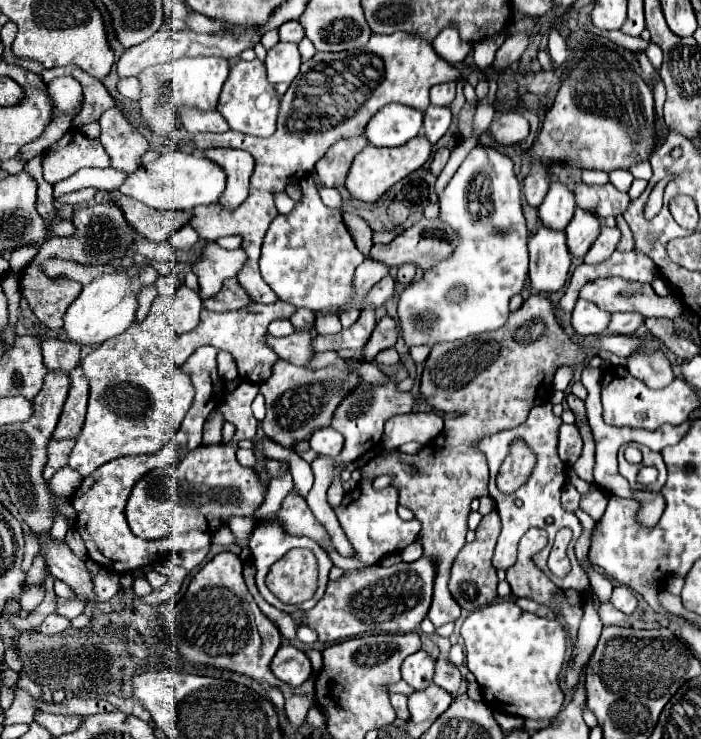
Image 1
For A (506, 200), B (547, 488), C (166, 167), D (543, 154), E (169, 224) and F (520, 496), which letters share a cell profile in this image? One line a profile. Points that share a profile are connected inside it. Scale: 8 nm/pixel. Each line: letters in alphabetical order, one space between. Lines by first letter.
A
B F
C
D
E

